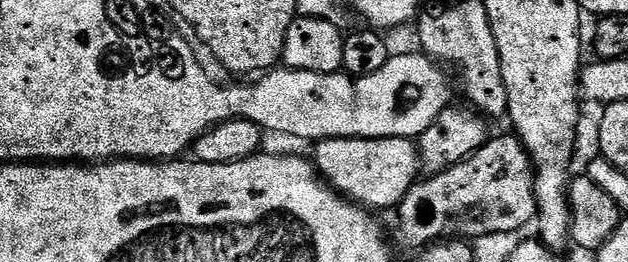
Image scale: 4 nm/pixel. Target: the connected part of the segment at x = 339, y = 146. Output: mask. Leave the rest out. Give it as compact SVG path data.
M336 137L316 142L315 149L315 168L322 178L354 205L370 211L396 210L421 169L416 144L407 137Z

